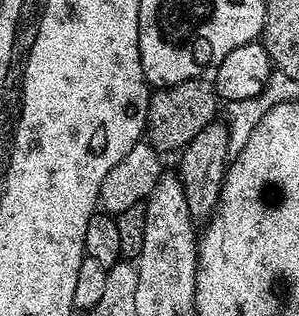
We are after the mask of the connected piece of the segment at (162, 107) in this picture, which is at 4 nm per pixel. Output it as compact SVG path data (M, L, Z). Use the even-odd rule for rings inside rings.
M205 76L183 80L174 86L154 89L149 96L149 111L143 131L144 137L158 152L180 151L188 142L195 140L195 136L199 136L199 132L207 124L218 117L217 105L219 105L217 88Z

